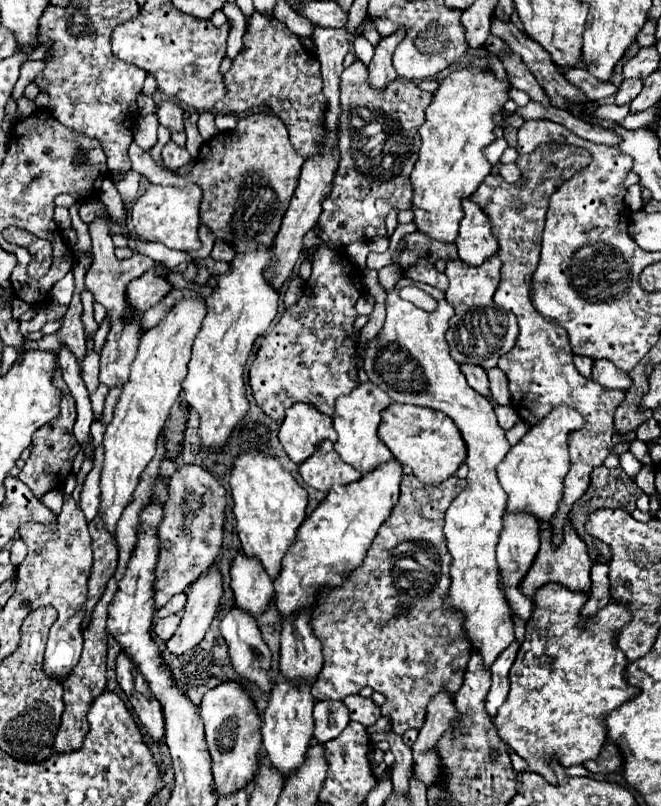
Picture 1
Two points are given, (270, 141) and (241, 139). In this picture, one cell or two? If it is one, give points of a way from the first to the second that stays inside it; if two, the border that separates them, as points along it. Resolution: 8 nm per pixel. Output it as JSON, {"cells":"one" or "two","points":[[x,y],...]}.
{"cells":"one","points":[[256,145]]}

